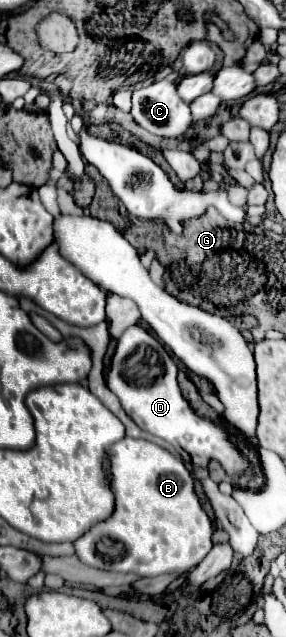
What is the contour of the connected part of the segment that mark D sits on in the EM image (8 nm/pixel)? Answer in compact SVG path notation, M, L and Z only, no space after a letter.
M139 325L125 329L125 333L117 339L117 347L111 357L111 369L105 373L105 383L119 397L121 407L139 429L171 443L191 465L207 467L211 459L217 459L227 473L243 473L247 467L247 459L229 441L227 431L193 413L179 391L177 365L163 345L159 345L159 341Z

